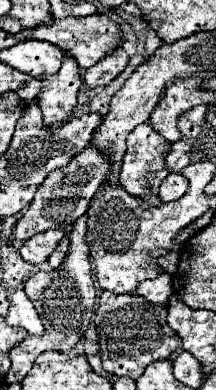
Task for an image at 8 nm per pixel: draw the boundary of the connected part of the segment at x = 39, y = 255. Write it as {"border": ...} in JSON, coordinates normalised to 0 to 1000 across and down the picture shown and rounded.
{"border":[[[292,592],[171,597],[171,603],[134,608],[125,618],[106,618],[106,628],[88,633],[88,649],[116,669],[134,669],[153,679],[190,679],[190,674],[218,669],[227,649],[264,633],[282,608],[292,608]]]}

